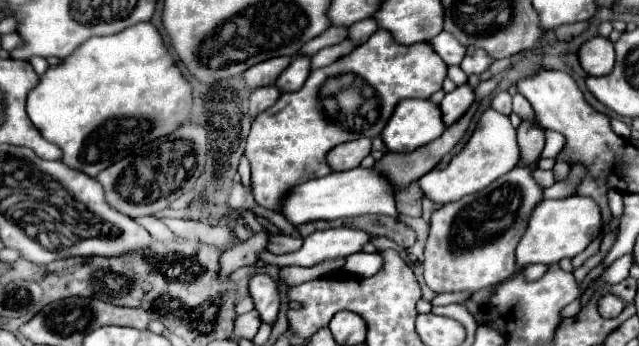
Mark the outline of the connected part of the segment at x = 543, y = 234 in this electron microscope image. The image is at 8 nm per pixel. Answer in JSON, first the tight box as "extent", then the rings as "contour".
{"extent":[516,196,602,266],"contour":[[[570,196],[562,200],[542,200],[530,220],[528,230],[522,236],[518,248],[516,248],[516,264],[528,266],[528,264],[552,264],[560,262],[562,258],[574,258],[580,254],[602,230],[602,214],[596,200],[588,196]]]}

